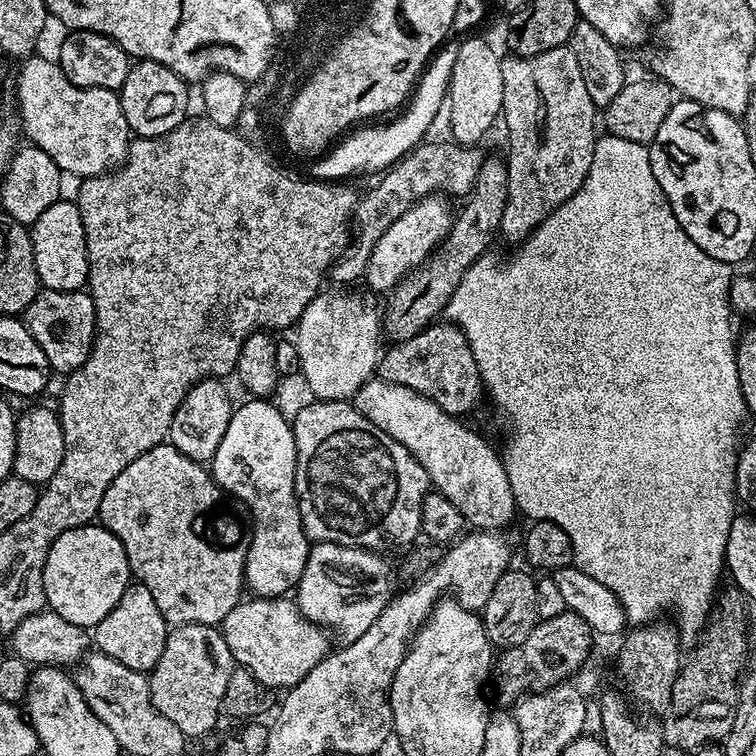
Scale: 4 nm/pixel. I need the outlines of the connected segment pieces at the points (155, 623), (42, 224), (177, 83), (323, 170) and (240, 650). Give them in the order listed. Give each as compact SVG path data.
M132 582L128 589L118 598L118 606L102 618L95 628L91 629L90 640L95 651L114 658L114 662L122 662L122 666L130 666L130 670L148 674L162 658L162 646L166 646L166 638L170 631L170 625L166 618L162 618L162 610L150 595L146 586Z
M61 198L30 226L34 246L34 266L41 285L47 290L79 292L88 282L88 251L82 214L71 199Z
M153 60L133 63L118 93L129 129L137 137L170 134L170 130L174 130L189 115L188 88L186 81L164 64Z
M454 40L445 41L433 55L429 64L425 67L424 72L421 73L419 80L417 81L413 96L409 99L407 106L392 119L393 122L386 124L380 124L384 122L378 122L378 124L364 124L352 131L349 131L344 137L341 137L324 156L319 157L313 164L311 175L315 179L319 180L344 180L346 176L352 174L360 174L362 172L382 172L392 167L397 161L401 159L406 153L412 151L417 144L421 143L427 136L426 132L431 128L439 110L443 109L445 105L450 74L453 73L455 59L458 58L458 42Z
M258 596L241 599L218 627L237 665L252 672L258 682L273 690L289 690L302 682L330 652L329 633L319 624L309 622L292 598Z

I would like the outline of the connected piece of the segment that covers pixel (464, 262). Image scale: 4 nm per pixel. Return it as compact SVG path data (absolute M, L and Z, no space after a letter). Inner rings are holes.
M491 155L485 157L482 166L479 167L474 186L463 201L464 206L461 210L459 208L453 219L452 228L448 231L447 238L436 247L435 252L427 260L423 260L414 271L409 272L391 292L387 293L388 305L382 308L382 332L387 339L389 336L389 341L399 342L414 338L414 334L418 334L423 328L427 328L443 313L445 305L450 302L450 298L458 286L458 282L462 282L462 274L479 256L485 255L491 249L488 247L491 246L492 239L497 239L508 196L509 174L507 163L501 157L500 159Z

